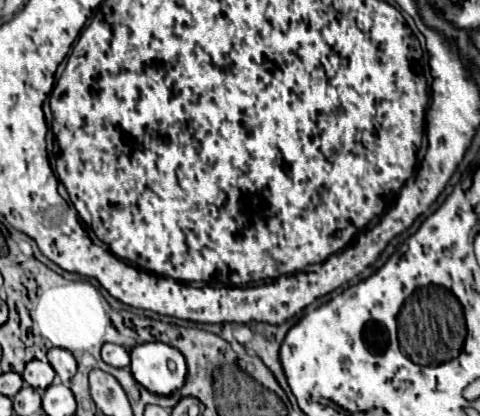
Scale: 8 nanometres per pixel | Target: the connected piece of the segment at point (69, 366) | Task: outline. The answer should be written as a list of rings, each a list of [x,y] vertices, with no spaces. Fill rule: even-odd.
[[[54,347],[54,349],[48,351],[48,361],[50,361],[50,365],[54,367],[56,375],[60,377],[60,381],[64,385],[74,377],[74,373],[76,373],[76,359],[74,359],[74,355],[70,351]]]

